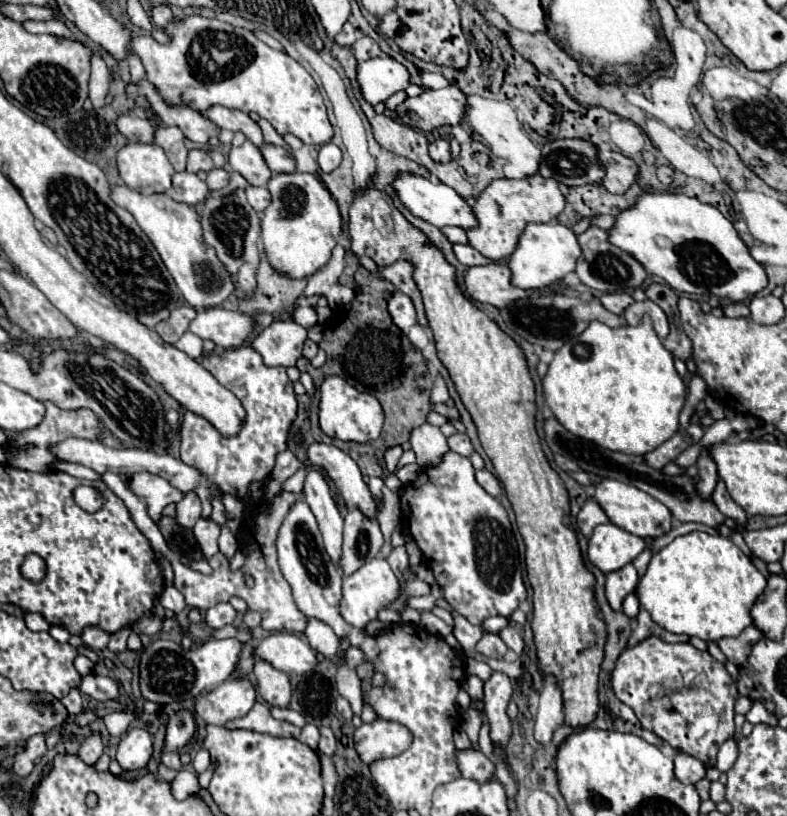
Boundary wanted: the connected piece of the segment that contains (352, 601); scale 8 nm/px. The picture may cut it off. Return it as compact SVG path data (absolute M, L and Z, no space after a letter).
M375 557L373 561L363 565L353 575L343 577L343 599L339 605L339 613L349 625L363 629L369 621L377 619L377 611L381 607L387 607L389 603L393 603L397 599L397 593L399 593L399 583L397 583L397 577L391 571L389 563L381 557Z

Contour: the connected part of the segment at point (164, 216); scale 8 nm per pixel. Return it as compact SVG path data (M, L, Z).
M113 185L111 199L135 217L137 225L143 229L143 233L155 245L167 271L171 273L171 277L175 279L177 287L181 289L185 301L191 307L199 309L199 307L221 305L235 291L235 283L233 283L229 271L225 271L225 265L217 259L217 253L213 251L213 247L209 247L203 241L201 217L195 211L195 207L191 207L187 203L177 203L177 201L169 199L167 193L143 195L125 185Z

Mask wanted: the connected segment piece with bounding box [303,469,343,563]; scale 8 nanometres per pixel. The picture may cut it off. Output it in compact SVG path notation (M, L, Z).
M309 469L305 477L305 489L303 489L305 501L309 503L319 529L323 533L325 549L331 555L331 559L337 563L341 555L341 531L343 531L343 517L331 497L329 485L325 481L325 475L317 469Z

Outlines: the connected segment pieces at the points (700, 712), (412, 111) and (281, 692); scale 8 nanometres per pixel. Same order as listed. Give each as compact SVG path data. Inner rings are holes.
M647 637L627 647L617 659L611 685L617 699L635 711L647 731L653 731L671 747L693 755L707 767L715 765L721 743L735 731L733 707L739 697L735 681L723 663L689 643L665 643L659 637ZM687 671L697 671L699 675L691 685L691 693L681 697L679 689Z
M445 87L427 89L419 97L409 97L397 107L397 113L403 123L421 131L431 131L443 125L461 125L465 107L467 95L463 95L459 87Z
M255 659L253 673L257 677L259 693L269 705L277 705L277 707L289 705L291 685L289 685L287 673L277 671L271 663L265 663L263 659Z

